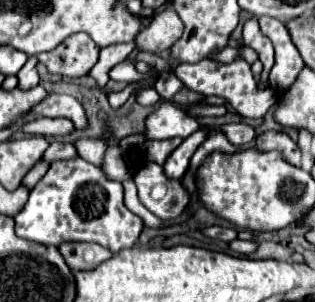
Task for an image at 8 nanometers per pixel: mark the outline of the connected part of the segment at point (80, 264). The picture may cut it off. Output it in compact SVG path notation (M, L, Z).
M68 241L62 243L60 253L64 257L64 261L68 263L70 269L78 269L78 271L88 271L98 267L102 261L112 257L112 251L108 251L106 247L94 245L94 243L76 243L76 241Z

